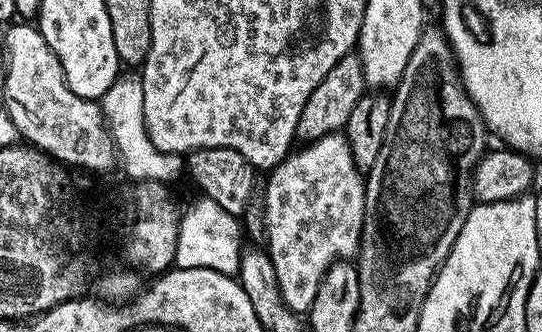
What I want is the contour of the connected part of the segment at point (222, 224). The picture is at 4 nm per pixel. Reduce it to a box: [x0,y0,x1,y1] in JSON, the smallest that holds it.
[176,197,243,276]

